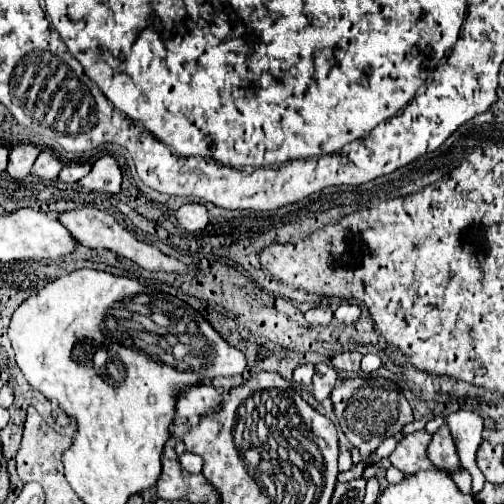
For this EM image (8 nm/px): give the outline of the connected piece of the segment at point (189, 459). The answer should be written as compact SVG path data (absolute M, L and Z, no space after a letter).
M186 451L180 455L180 465L182 465L182 469L190 471L191 474L199 474L202 472L203 460L198 459L198 455L192 455Z

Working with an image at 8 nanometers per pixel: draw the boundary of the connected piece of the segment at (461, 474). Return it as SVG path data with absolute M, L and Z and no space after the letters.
M462 467L460 471L454 471L454 473L452 473L452 479L454 479L454 483L460 487L462 493L472 493L472 477L470 477L468 469Z

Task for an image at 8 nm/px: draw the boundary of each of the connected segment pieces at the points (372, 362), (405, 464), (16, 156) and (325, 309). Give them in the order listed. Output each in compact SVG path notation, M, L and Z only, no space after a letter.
M364 355L362 357L362 373L374 373L374 371L378 371L382 367L382 363L380 363L380 357L378 355Z
M416 431L412 435L406 435L394 453L390 455L390 463L400 469L406 477L414 475L416 471L432 469L432 461L428 459L428 443L430 435L426 431Z
M22 143L22 145L16 145L12 151L10 151L10 159L8 159L8 175L12 179L24 179L26 175L30 175L32 171L32 165L36 161L36 157L40 155L40 149L32 143Z
M318 305L318 307L310 307L304 315L310 325L328 325L332 321L333 310L330 305Z

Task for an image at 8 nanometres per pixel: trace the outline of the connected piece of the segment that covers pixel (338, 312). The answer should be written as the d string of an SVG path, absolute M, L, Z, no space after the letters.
M340 303L336 309L334 309L334 319L338 323L356 323L360 317L360 307L356 303Z

